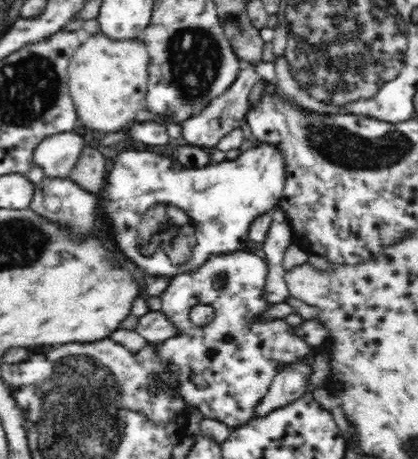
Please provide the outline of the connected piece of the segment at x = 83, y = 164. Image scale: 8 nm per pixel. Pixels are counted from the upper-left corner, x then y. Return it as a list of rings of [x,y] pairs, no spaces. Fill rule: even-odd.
[[[85,145],[78,162],[70,168],[68,178],[88,192],[98,192],[106,180],[106,164],[106,158],[98,150]]]

